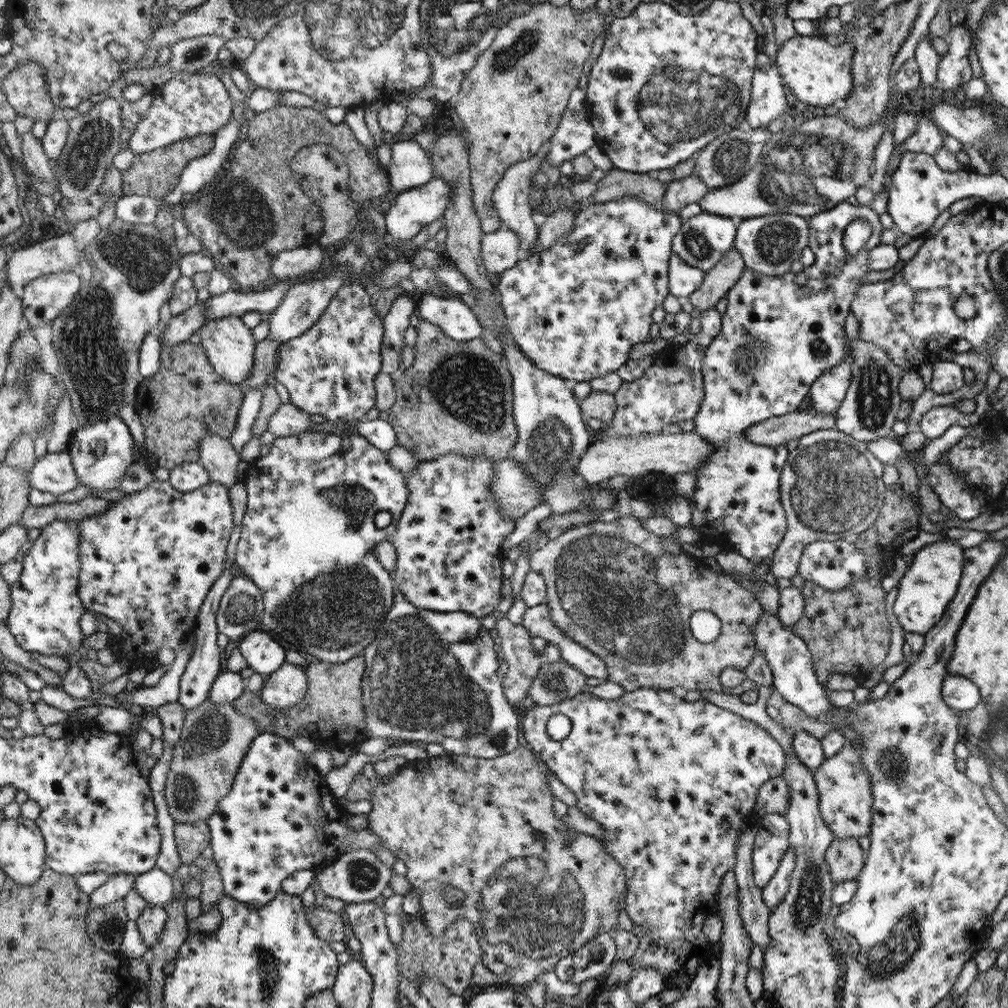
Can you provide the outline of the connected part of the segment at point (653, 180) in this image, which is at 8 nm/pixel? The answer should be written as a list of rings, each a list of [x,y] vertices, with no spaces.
[[[610,169],[598,180],[598,191],[593,194],[591,202],[607,203],[622,197],[634,197],[655,207],[662,202],[666,193],[657,173],[657,171],[635,173]]]

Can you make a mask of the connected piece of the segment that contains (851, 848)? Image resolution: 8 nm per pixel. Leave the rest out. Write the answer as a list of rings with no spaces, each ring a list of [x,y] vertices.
[[[835,838],[826,852],[826,861],[835,884],[857,879],[865,865],[864,852],[856,838]]]

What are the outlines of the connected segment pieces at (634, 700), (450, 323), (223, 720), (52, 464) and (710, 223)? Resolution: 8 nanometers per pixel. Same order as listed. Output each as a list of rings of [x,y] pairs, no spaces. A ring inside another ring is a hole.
[[[642,687],[638,688],[634,691],[625,692],[622,696],[620,696],[618,699],[615,700],[604,700],[604,714],[602,714],[602,698],[598,698],[598,696],[593,695],[592,693],[586,693],[586,692],[580,692],[578,694],[575,694],[572,698],[563,700],[562,702],[559,702],[560,704],[552,704],[552,706],[540,706],[540,705],[534,705],[532,708],[523,710],[524,712],[524,718],[522,718],[522,724],[523,724],[523,738],[530,744],[531,751],[533,753],[536,753],[536,756],[541,758],[543,762],[547,765],[547,767],[555,774],[555,777],[564,784],[564,786],[567,786],[578,799],[577,807],[584,812],[584,814],[587,814],[590,818],[593,818],[596,820],[596,822],[599,822],[599,825],[603,826],[603,829],[607,830],[607,834],[603,836],[603,838],[599,838],[600,841],[602,841],[605,844],[605,847],[607,848],[607,851],[617,860],[623,867],[625,868],[625,873],[629,876],[629,891],[628,891],[628,898],[625,899],[626,901],[626,909],[628,909],[628,916],[630,916],[630,920],[632,921],[634,928],[638,927],[640,932],[640,938],[639,946],[636,950],[636,954],[631,957],[629,960],[630,968],[633,970],[633,973],[640,972],[640,970],[644,970],[644,968],[652,968],[652,970],[658,970],[660,974],[662,974],[662,978],[665,980],[665,988],[666,989],[678,989],[682,991],[686,991],[691,986],[692,980],[696,978],[696,976],[699,974],[700,968],[704,966],[708,961],[718,957],[718,954],[714,950],[714,945],[710,943],[706,937],[704,937],[703,932],[703,926],[707,922],[708,919],[713,918],[718,911],[718,892],[720,888],[720,883],[722,882],[722,877],[726,872],[732,869],[737,869],[737,860],[735,855],[735,842],[737,840],[737,837],[739,836],[741,827],[744,826],[744,823],[747,822],[747,817],[752,817],[754,806],[756,799],[758,798],[758,789],[763,786],[764,783],[768,782],[772,777],[782,775],[783,770],[785,769],[785,750],[783,748],[783,745],[780,744],[779,741],[775,739],[765,729],[763,726],[756,724],[755,721],[749,721],[746,720],[744,717],[738,715],[737,713],[734,713],[733,711],[728,711],[727,709],[721,708],[719,705],[714,705],[713,703],[708,702],[708,700],[703,701],[695,701],[695,702],[689,702],[686,701],[683,698],[680,698],[674,693],[672,693],[671,690],[664,690],[664,689],[653,689],[648,687]],[[554,714],[562,714],[564,716],[567,716],[570,719],[570,722],[572,723],[572,728],[570,731],[570,734],[564,738],[564,740],[554,741],[551,736],[548,736],[548,733],[546,732],[546,723],[548,720],[550,720],[551,716],[554,716]]]
[[[427,293],[418,301],[417,311],[420,319],[439,325],[446,336],[459,342],[478,339],[484,331],[472,309],[460,298],[446,299]]]
[[[207,698],[188,712],[165,782],[165,799],[175,822],[207,821],[215,814],[233,787],[248,747],[259,734],[255,720],[240,715],[233,702],[214,704]]]
[[[68,451],[57,454],[48,453],[34,466],[31,486],[58,497],[80,486],[77,479],[78,475],[74,471],[72,457]]]
[[[702,212],[689,219],[683,219],[683,227],[672,239],[671,247],[685,263],[707,273],[718,264],[732,248],[736,226],[730,217]]]

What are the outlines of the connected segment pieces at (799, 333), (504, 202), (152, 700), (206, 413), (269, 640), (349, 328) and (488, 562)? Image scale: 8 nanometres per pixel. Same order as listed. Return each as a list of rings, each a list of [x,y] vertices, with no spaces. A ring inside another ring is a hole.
[[[847,201],[811,216],[810,224],[809,247],[815,254],[814,263],[798,273],[789,272],[784,276],[768,276],[744,268],[738,282],[726,294],[728,303],[721,318],[720,332],[707,346],[707,356],[702,364],[705,399],[694,418],[693,431],[714,446],[714,453],[698,471],[694,471],[697,483],[689,500],[691,523],[688,527],[699,534],[695,546],[717,544],[728,552],[740,554],[750,565],[760,565],[765,558],[775,554],[787,531],[788,520],[782,507],[779,480],[790,453],[786,445],[756,445],[744,437],[744,432],[752,424],[799,410],[798,406],[811,392],[810,384],[814,384],[827,368],[843,363],[848,342],[844,322],[857,290],[865,284],[864,277],[871,270],[869,252],[879,246],[884,230],[879,215],[870,206],[854,206]],[[854,220],[868,220],[872,234],[868,245],[856,257],[850,257],[842,241],[844,230]]]
[[[540,150],[525,161],[513,164],[504,172],[503,178],[499,180],[494,190],[494,204],[497,216],[504,223],[504,228],[512,230],[514,234],[518,234],[521,238],[520,251],[523,257],[530,256],[533,251],[538,249],[537,238],[539,237],[539,229],[536,227],[532,219],[533,211],[529,204],[529,196],[531,196],[531,178],[535,176],[535,172],[539,172],[539,166],[543,162],[546,150]]]
[[[195,639],[191,644],[182,646],[176,651],[175,661],[170,670],[159,680],[154,687],[139,687],[133,693],[126,694],[123,691],[115,695],[116,700],[126,704],[126,709],[140,709],[142,707],[158,708],[164,704],[176,703],[180,694],[179,682],[185,666],[190,660]]]
[[[184,341],[177,345],[164,345],[161,348],[160,360],[158,372],[144,378],[144,390],[138,404],[140,406],[138,414],[146,436],[143,460],[154,472],[158,468],[172,471],[182,464],[198,462],[200,444],[208,434],[216,434],[229,440],[236,429],[239,411],[246,397],[239,383],[227,381],[215,371],[214,365],[201,344]]]
[[[256,630],[244,635],[237,648],[258,674],[271,675],[286,662],[286,649],[276,641],[268,630]]]
[[[354,282],[345,285],[331,300],[315,326],[303,335],[282,343],[277,353],[276,380],[288,389],[289,402],[308,415],[322,414],[328,424],[330,421],[334,424],[334,421],[343,420],[354,426],[376,404],[374,379],[382,367],[386,327],[370,305],[369,295],[369,290],[362,285]]]
[[[448,454],[438,457],[432,461],[424,461],[418,464],[418,467],[408,475],[406,483],[410,490],[410,502],[408,510],[404,511],[399,526],[391,541],[397,552],[396,571],[394,576],[398,581],[398,588],[405,594],[408,600],[416,604],[421,609],[434,609],[436,612],[467,612],[475,617],[484,617],[486,614],[492,614],[494,608],[500,602],[500,586],[502,586],[502,570],[500,570],[500,562],[502,562],[502,550],[500,550],[500,542],[504,537],[514,530],[516,520],[505,518],[500,510],[500,506],[496,503],[494,495],[492,495],[491,480],[496,476],[496,467],[492,469],[492,459],[486,457],[464,457],[462,455]]]

